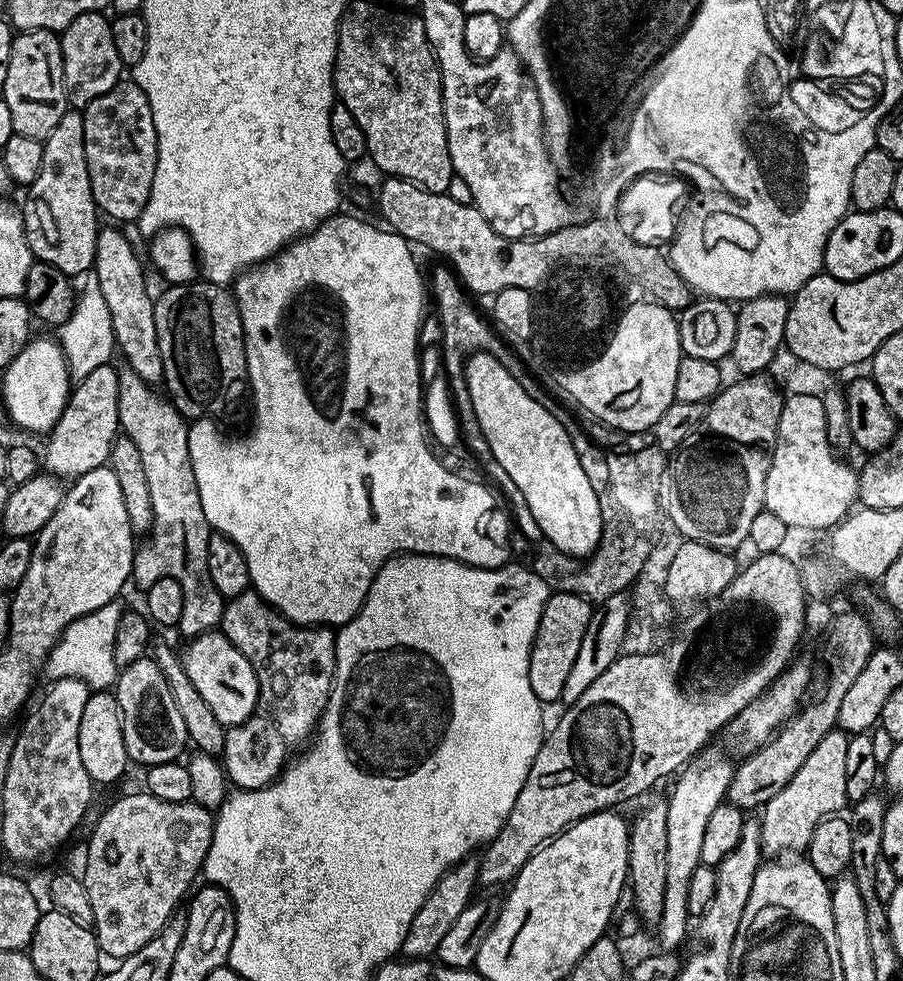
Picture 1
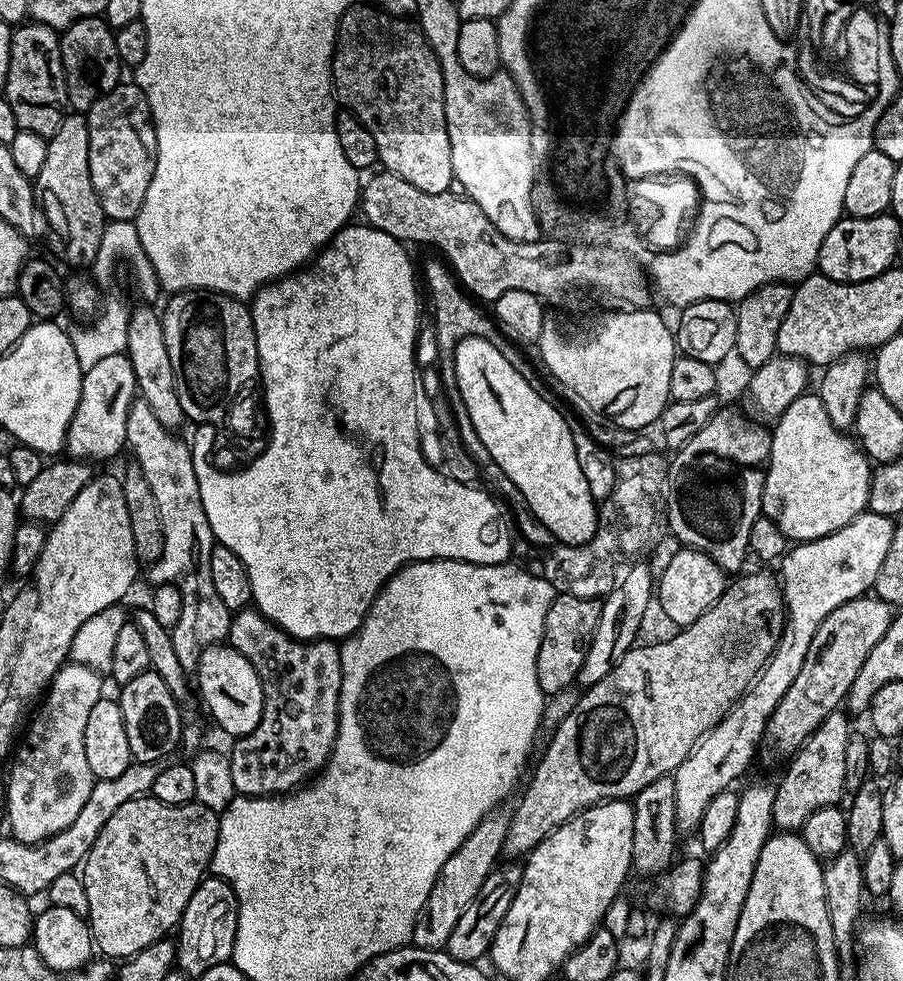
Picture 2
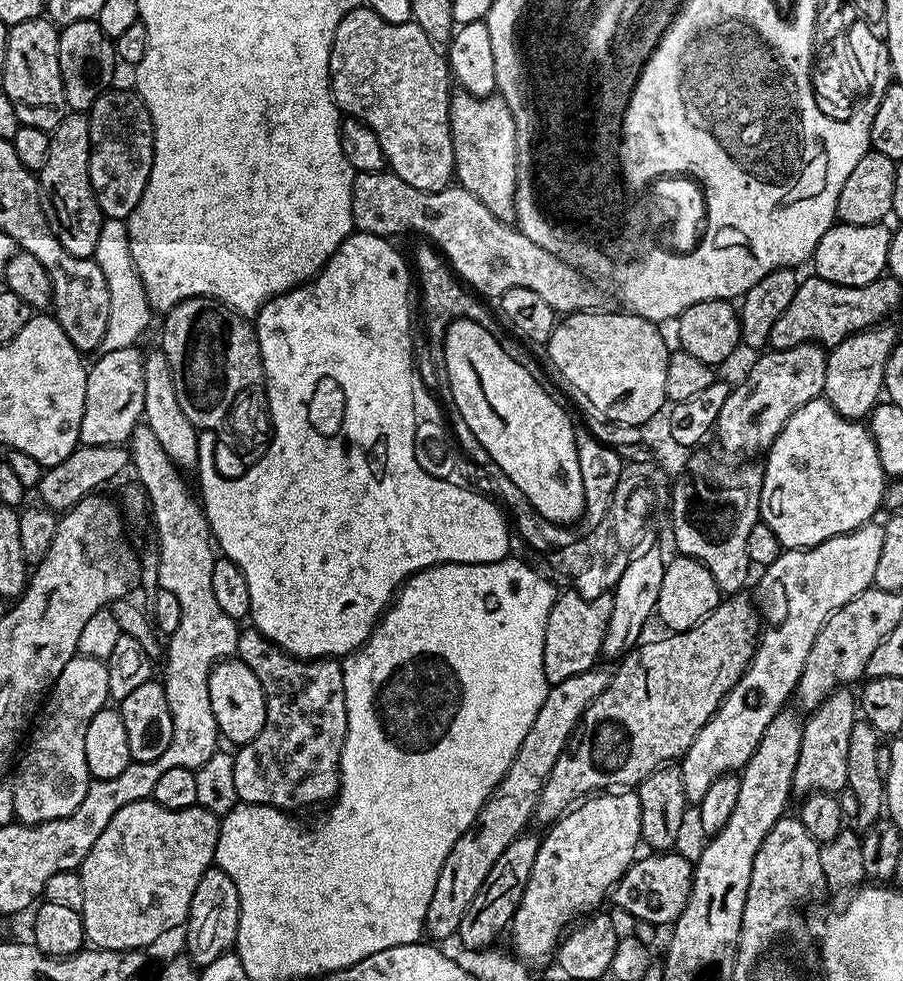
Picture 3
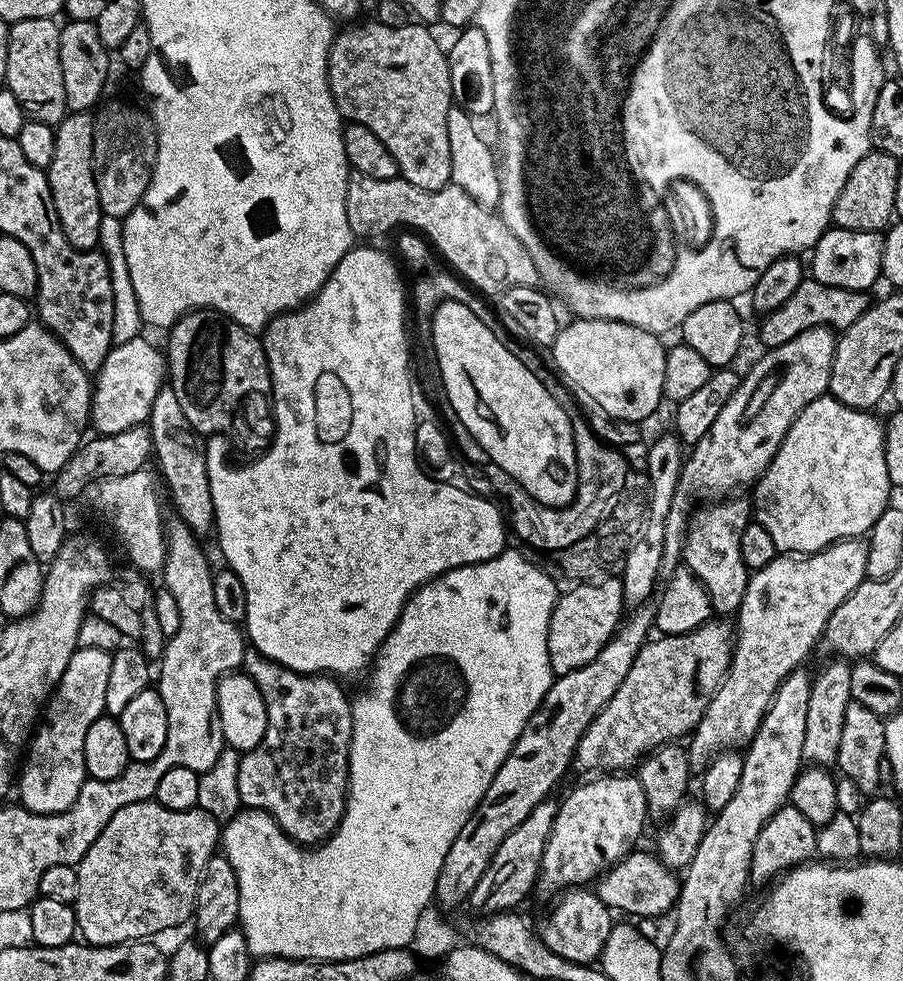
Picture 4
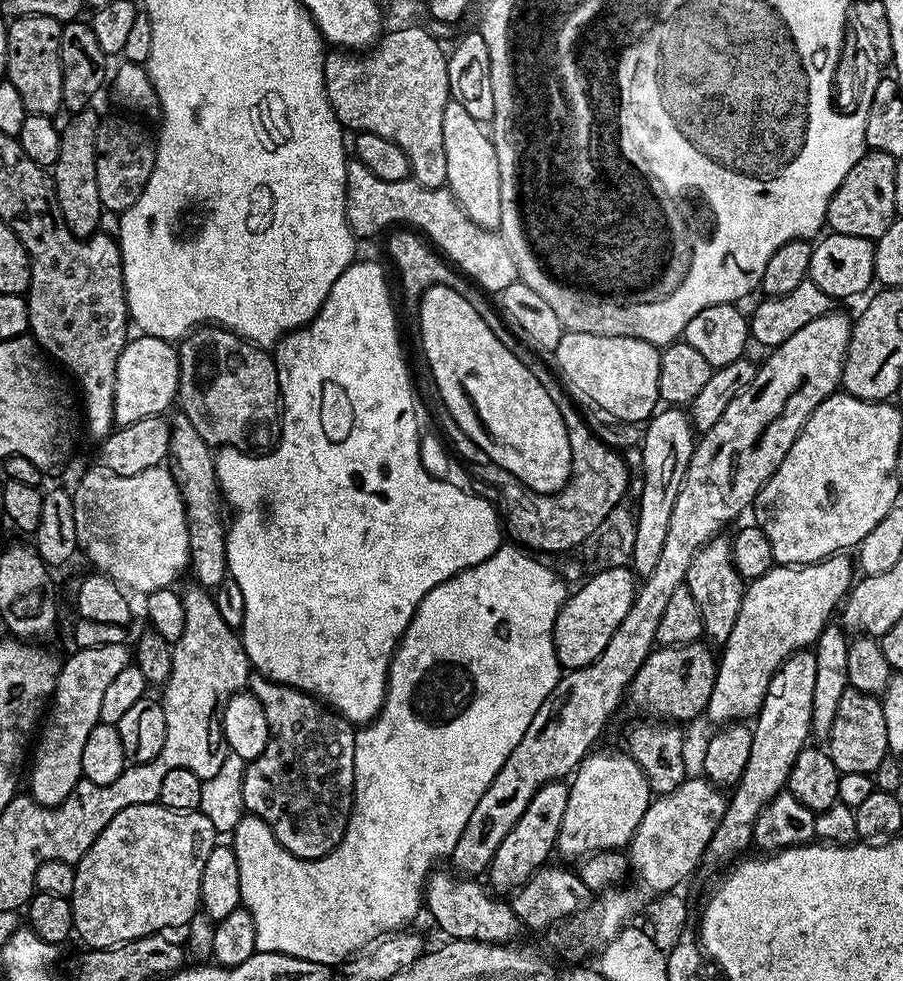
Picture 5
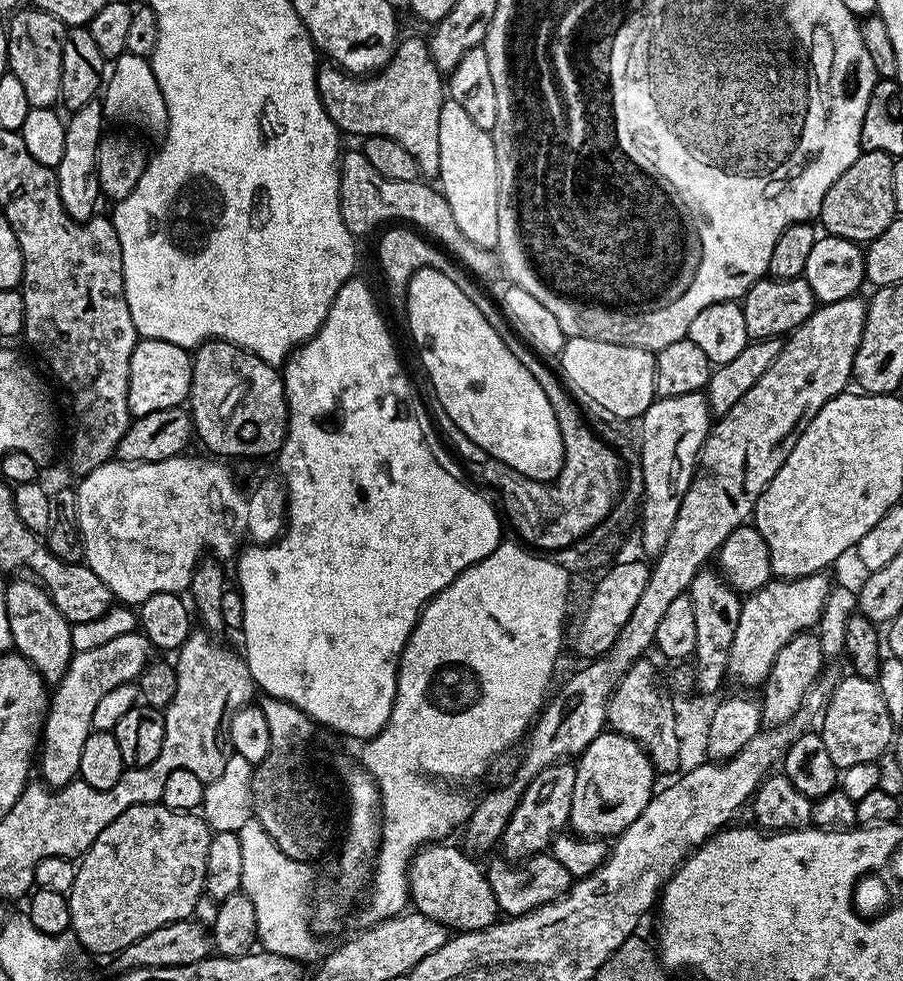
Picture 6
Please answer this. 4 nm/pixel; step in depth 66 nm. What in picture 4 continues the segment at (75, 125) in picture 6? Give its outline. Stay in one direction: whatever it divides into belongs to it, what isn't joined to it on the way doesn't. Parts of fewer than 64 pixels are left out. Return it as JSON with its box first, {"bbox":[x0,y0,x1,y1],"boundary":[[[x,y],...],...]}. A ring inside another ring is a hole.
{"bbox":[47,112,102,250],"boundary":[[[69,112],[61,124],[55,125],[54,158],[47,168],[50,194],[62,234],[70,246],[92,250],[99,245],[99,222],[102,215],[98,202],[98,186],[94,182],[94,116],[92,112]]]}

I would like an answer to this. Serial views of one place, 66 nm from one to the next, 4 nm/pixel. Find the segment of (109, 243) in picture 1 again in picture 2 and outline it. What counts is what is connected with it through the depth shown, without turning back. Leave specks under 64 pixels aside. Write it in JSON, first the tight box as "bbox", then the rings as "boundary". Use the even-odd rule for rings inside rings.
{"bbox":[126,308,186,430],"boundary":[[[152,308],[131,309],[126,330],[126,355],[130,358],[130,366],[134,366],[134,378],[139,399],[154,410],[158,422],[173,430],[180,430],[186,424],[182,410],[182,402],[178,402],[178,386],[174,386],[174,366],[170,362],[170,354],[166,354],[166,334],[162,334],[161,313]]]}

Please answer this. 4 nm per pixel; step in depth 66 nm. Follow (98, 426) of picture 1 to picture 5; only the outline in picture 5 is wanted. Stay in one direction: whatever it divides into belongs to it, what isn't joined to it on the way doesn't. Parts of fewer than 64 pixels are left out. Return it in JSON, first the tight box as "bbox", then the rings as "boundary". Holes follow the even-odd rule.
{"bbox":[114,334,180,424],"boundary":[[[136,334],[128,341],[122,350],[116,367],[116,381],[114,382],[114,418],[116,424],[138,422],[138,418],[150,418],[167,413],[167,408],[173,407],[180,390],[180,354],[177,345],[171,340],[154,338],[143,334]]]}

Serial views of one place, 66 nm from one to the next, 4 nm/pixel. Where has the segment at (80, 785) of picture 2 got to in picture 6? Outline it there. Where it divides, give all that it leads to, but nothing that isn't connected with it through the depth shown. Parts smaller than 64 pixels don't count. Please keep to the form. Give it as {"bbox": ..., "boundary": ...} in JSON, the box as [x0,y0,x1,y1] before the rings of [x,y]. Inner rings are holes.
{"bbox":[38,631,150,788],"boundary":[[[139,631],[122,634],[122,638],[110,638],[103,646],[94,646],[77,651],[72,661],[68,663],[68,669],[60,683],[55,685],[54,693],[51,695],[48,706],[48,714],[44,717],[42,739],[38,745],[38,768],[40,764],[39,779],[47,784],[49,788],[64,788],[70,781],[77,779],[80,774],[80,763],[82,762],[82,746],[86,746],[86,738],[92,733],[92,719],[98,702],[114,686],[133,683],[139,677],[142,669],[150,662],[150,645],[148,640]]]}

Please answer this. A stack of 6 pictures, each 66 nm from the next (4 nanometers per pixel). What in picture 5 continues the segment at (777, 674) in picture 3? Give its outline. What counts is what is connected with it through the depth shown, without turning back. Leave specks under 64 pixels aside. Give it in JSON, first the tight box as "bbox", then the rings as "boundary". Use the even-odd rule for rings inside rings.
{"bbox":[706,554,854,726],"boundary":[[[837,554],[813,564],[774,566],[745,587],[742,610],[738,610],[734,630],[730,630],[730,638],[722,645],[721,652],[724,653],[719,653],[718,656],[714,690],[710,694],[710,702],[706,709],[706,716],[709,716],[716,726],[751,721],[759,714],[762,702],[766,698],[766,690],[770,686],[770,678],[774,678],[782,662],[786,662],[786,658],[790,658],[795,652],[811,649],[815,645],[822,630],[833,619],[834,613],[841,607],[844,597],[854,583],[854,564],[846,557],[847,555]]]}

